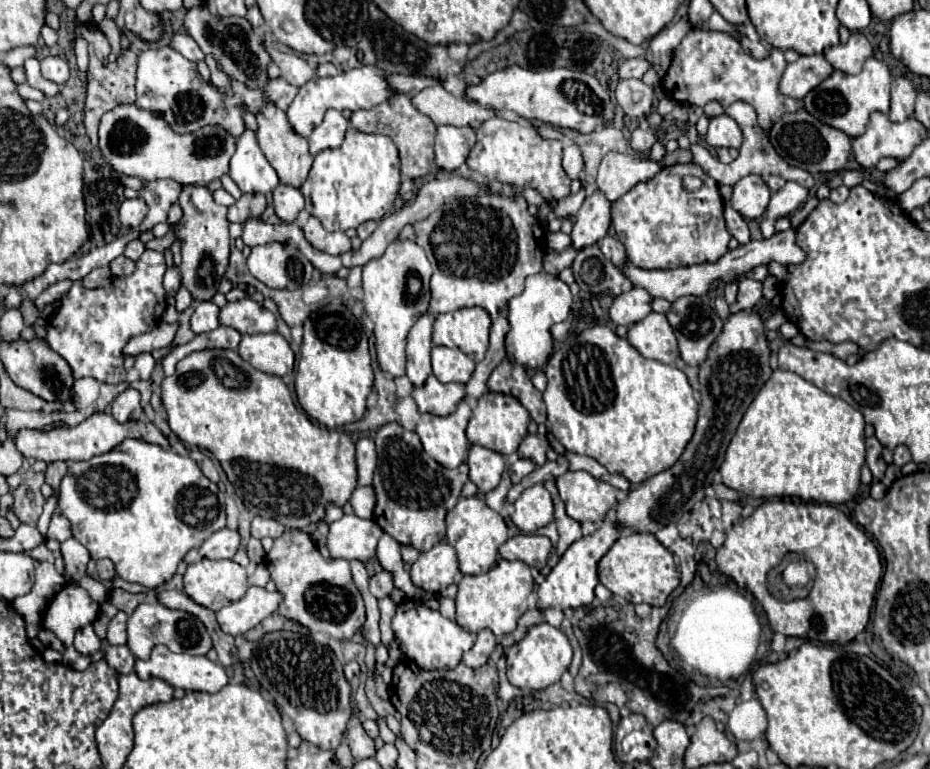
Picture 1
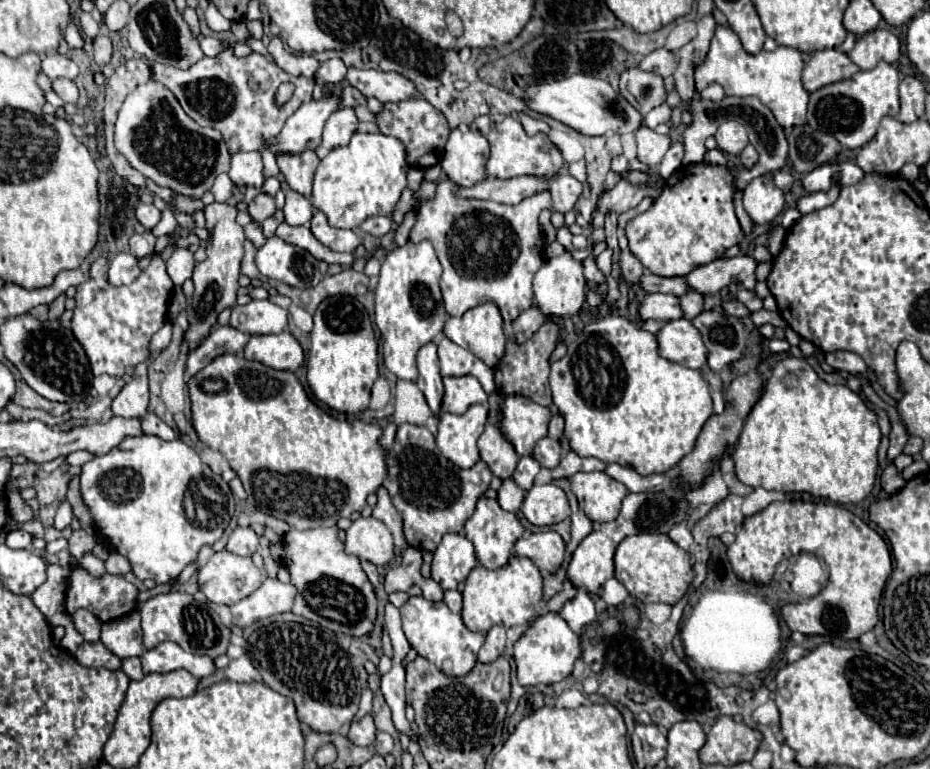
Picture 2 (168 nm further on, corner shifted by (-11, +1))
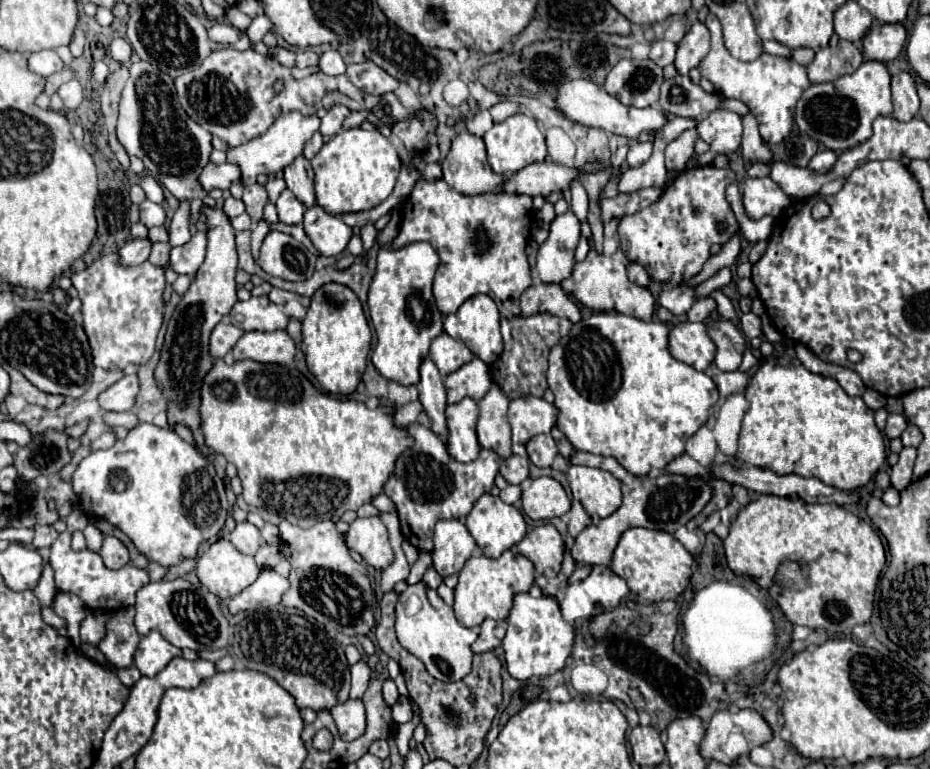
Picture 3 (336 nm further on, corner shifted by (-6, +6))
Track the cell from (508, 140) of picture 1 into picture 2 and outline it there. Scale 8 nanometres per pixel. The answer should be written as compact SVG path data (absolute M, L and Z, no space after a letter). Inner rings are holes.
M505 116L501 122L495 122L487 134L491 144L491 156L487 160L487 174L495 178L515 178L515 176L535 176L535 178L553 178L559 176L565 162L559 148L545 136L535 134L527 136L521 122L513 116Z

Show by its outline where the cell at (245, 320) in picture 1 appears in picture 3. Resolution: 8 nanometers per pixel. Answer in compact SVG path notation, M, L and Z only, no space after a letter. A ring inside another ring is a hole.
M266 295L238 301L230 311L230 323L242 331L272 331L286 329L290 317L284 313L284 305L272 303Z

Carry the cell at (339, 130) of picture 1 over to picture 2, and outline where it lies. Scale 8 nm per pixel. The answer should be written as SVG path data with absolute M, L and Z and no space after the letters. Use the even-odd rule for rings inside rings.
M341 108L337 112L331 114L331 118L325 124L323 130L323 146L327 150L339 148L339 146L347 146L351 136L357 132L357 116L353 112L353 108Z

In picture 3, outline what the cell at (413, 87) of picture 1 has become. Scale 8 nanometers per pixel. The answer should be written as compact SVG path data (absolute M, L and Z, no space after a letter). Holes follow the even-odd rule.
M372 61L348 65L346 75L366 95L384 95L388 91L396 91L398 89L398 81L394 77L390 77L384 69L374 65Z

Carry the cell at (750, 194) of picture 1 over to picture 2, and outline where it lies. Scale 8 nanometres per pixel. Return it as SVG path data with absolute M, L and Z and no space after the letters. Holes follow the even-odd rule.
M769 174L757 176L743 190L743 206L755 224L769 224L785 208L785 194Z

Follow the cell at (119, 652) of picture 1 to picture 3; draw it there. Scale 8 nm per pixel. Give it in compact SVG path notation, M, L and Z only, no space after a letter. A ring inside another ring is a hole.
M126 667L126 669L118 669L116 671L116 675L118 675L118 679L126 685L126 687L132 687L142 675L140 675L140 671L136 669L136 667Z

